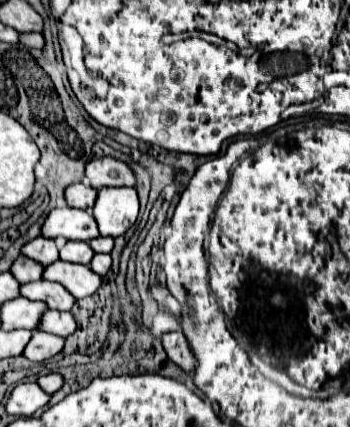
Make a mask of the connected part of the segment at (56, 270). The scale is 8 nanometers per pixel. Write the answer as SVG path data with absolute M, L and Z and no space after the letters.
M56 260L54 264L46 266L44 278L60 282L78 300L92 296L102 284L102 276L92 272L90 266L72 264L72 262L64 262L64 260Z

